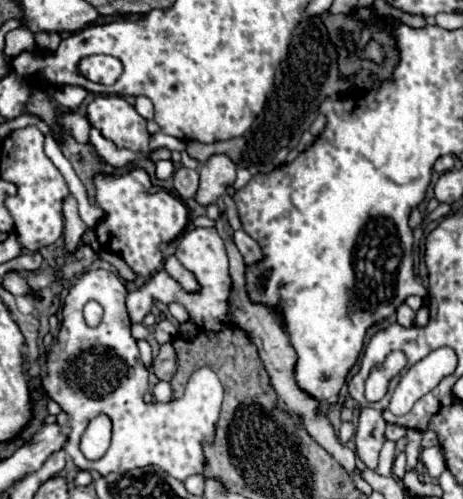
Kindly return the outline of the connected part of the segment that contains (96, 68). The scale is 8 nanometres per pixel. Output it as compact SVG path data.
M87 56L79 64L79 72L87 78L97 78L99 84L113 84L121 76L123 64L115 56Z

